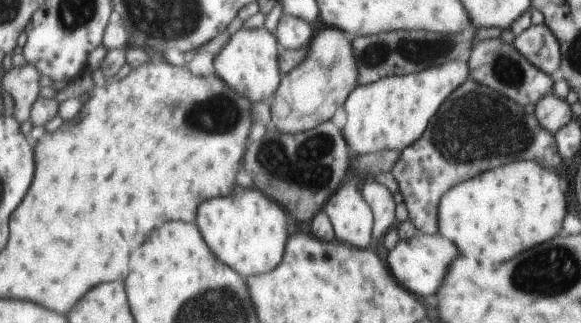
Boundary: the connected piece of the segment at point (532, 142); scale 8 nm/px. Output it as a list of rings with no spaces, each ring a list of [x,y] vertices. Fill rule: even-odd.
[[[471,77],[462,84],[463,86],[453,90],[449,98],[439,106],[439,110],[429,120],[423,135],[399,152],[399,158],[389,170],[397,183],[402,202],[407,208],[408,221],[417,233],[425,235],[439,233],[438,207],[442,197],[465,180],[471,180],[472,177],[482,175],[483,172],[511,162],[534,161],[543,166],[546,164],[546,168],[554,170],[562,161],[558,156],[553,134],[543,130],[533,114],[525,114],[521,105],[494,92],[493,89],[478,84]]]

